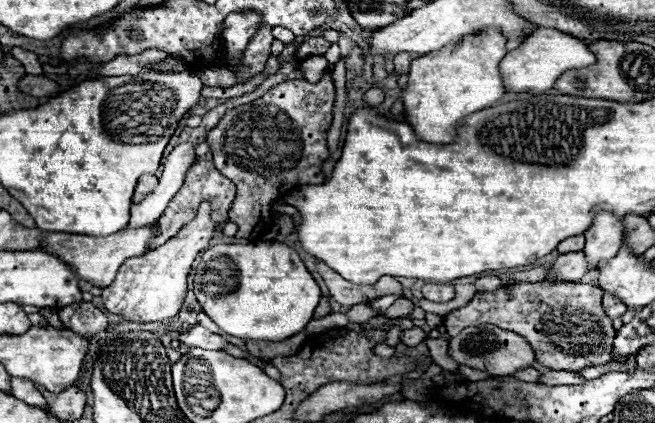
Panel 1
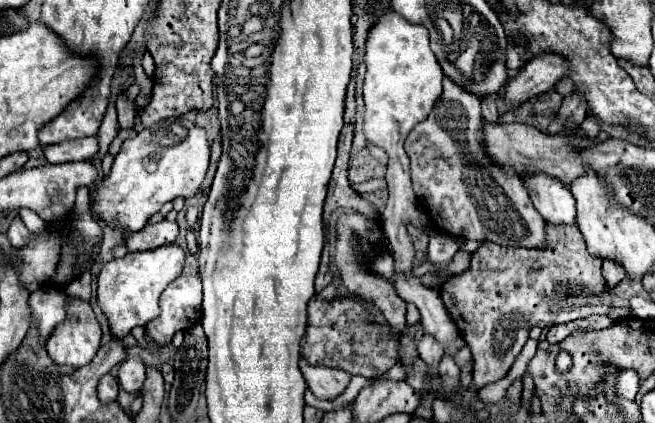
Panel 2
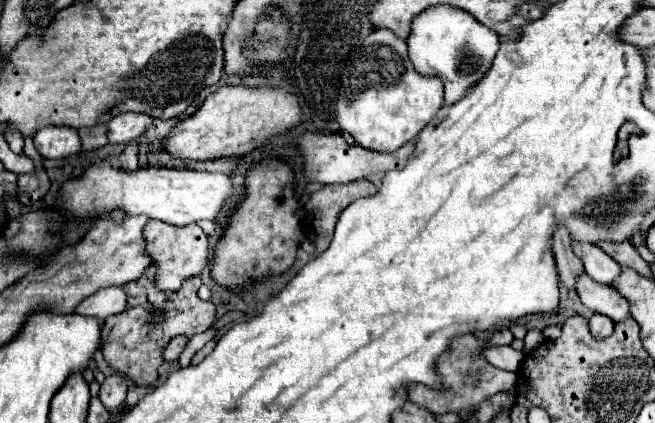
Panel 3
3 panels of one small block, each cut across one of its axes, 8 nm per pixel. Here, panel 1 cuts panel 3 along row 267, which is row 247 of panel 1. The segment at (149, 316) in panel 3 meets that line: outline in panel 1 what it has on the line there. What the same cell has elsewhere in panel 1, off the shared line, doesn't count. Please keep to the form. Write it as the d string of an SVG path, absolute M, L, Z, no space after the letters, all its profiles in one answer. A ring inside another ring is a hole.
M198 160L194 162L194 166L190 168L182 188L178 190L178 194L172 198L172 202L168 204L168 208L164 210L164 214L158 218L158 236L150 242L150 248L158 248L162 242L166 242L168 238L176 236L176 232L188 224L194 216L196 216L196 210L198 210L198 204L200 200L210 200L212 204L212 218L216 220L216 224L220 222L226 222L228 220L228 210L230 210L230 204L234 200L234 194L236 194L236 188L230 180L226 180L226 176L220 174L220 170L210 162L210 160Z

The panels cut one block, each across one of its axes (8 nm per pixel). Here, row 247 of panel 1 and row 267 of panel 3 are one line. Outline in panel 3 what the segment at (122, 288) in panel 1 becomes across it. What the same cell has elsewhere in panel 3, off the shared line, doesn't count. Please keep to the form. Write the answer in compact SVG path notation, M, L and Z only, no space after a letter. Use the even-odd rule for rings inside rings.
M148 220L146 228L144 228L144 236L146 236L148 248L150 248L150 256L152 256L154 264L158 266L158 288L172 290L172 292L178 290L184 280L202 274L212 260L208 236L202 232L202 228L198 224L180 228L180 226L162 222L162 220Z

